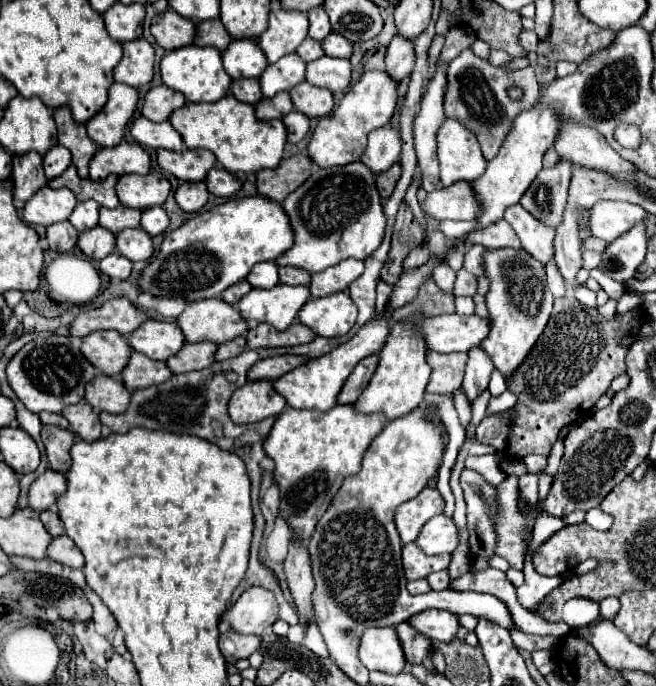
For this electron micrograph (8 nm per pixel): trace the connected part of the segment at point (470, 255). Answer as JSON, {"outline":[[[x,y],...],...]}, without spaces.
{"outline":[[[471,245],[469,251],[465,253],[465,263],[463,267],[473,273],[475,277],[483,277],[485,275],[485,259],[483,259],[483,253],[487,249],[483,245]]]}

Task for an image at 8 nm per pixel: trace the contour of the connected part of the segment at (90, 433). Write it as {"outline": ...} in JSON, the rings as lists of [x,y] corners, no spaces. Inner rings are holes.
{"outline":[[[81,401],[75,405],[67,405],[61,415],[69,421],[69,427],[73,429],[75,435],[79,435],[85,441],[95,441],[101,437],[101,419],[99,415],[91,409],[89,403]]]}

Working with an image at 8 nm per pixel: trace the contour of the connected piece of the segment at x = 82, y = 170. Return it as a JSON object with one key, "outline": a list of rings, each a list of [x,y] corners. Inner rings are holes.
{"outline":[[[67,105],[59,107],[55,111],[55,123],[57,123],[57,139],[59,145],[67,147],[73,155],[73,163],[77,165],[79,177],[89,175],[89,161],[93,159],[97,145],[87,137],[85,125],[77,123],[71,115],[71,109]]]}

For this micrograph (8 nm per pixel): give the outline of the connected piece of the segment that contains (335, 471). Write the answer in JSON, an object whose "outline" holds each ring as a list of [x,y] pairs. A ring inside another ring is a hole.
{"outline":[[[337,405],[331,411],[311,411],[311,409],[293,409],[287,407],[275,421],[267,441],[265,441],[265,453],[275,461],[275,481],[281,487],[281,507],[279,515],[289,521],[289,529],[293,537],[299,537],[303,543],[309,541],[317,521],[327,511],[331,499],[335,497],[335,491],[343,485],[343,481],[351,475],[357,475],[361,471],[361,459],[367,451],[373,437],[385,427],[385,415],[371,413],[361,415],[355,411],[355,405]]]}

